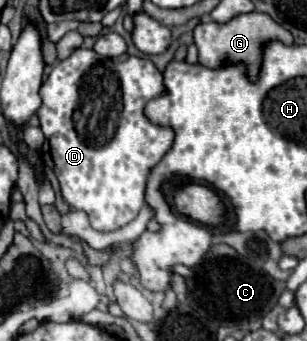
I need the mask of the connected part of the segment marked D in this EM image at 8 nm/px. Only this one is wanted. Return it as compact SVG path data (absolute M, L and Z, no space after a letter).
M78 48L66 60L58 62L40 88L42 106L38 108L38 118L46 136L44 160L60 182L62 198L72 210L86 212L92 228L98 232L118 230L138 216L144 206L146 180L174 142L172 128L156 126L144 114L148 100L162 94L166 94L162 72L152 64L152 60L128 54L104 58L86 48Z

